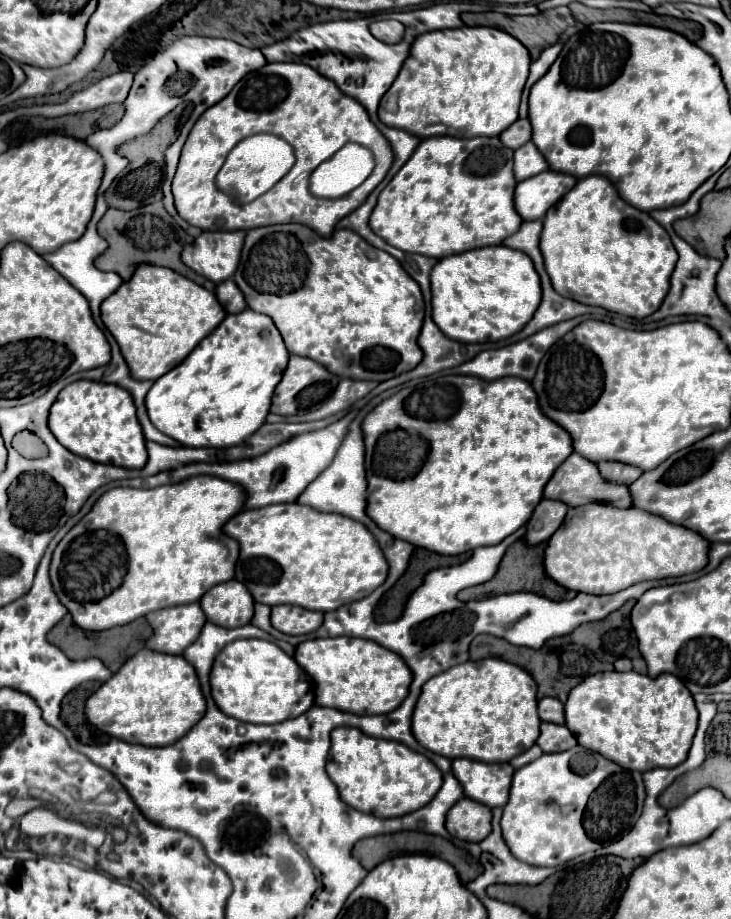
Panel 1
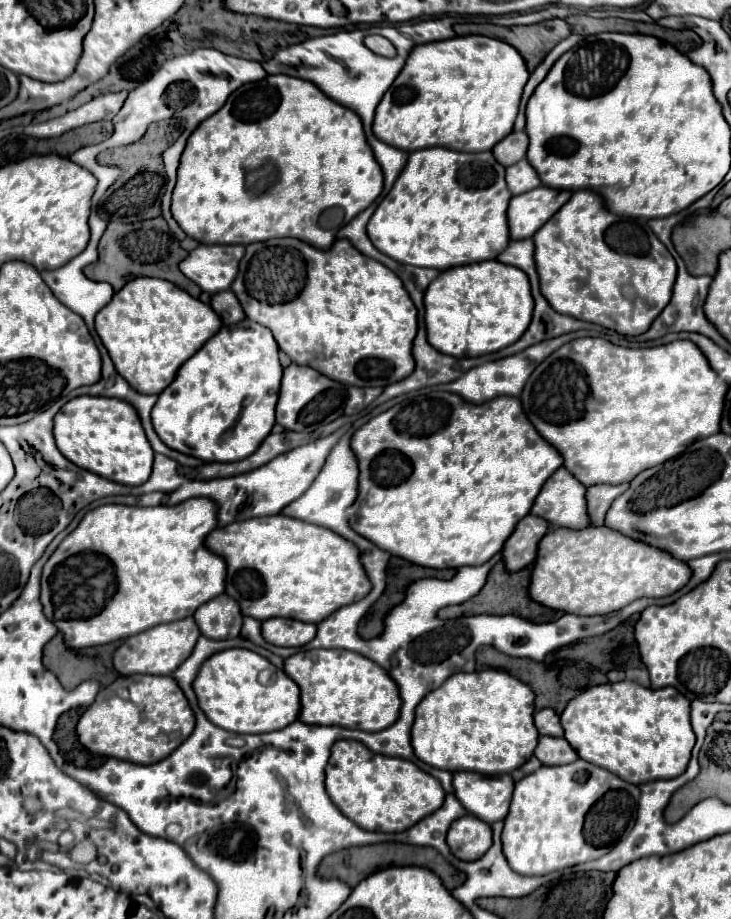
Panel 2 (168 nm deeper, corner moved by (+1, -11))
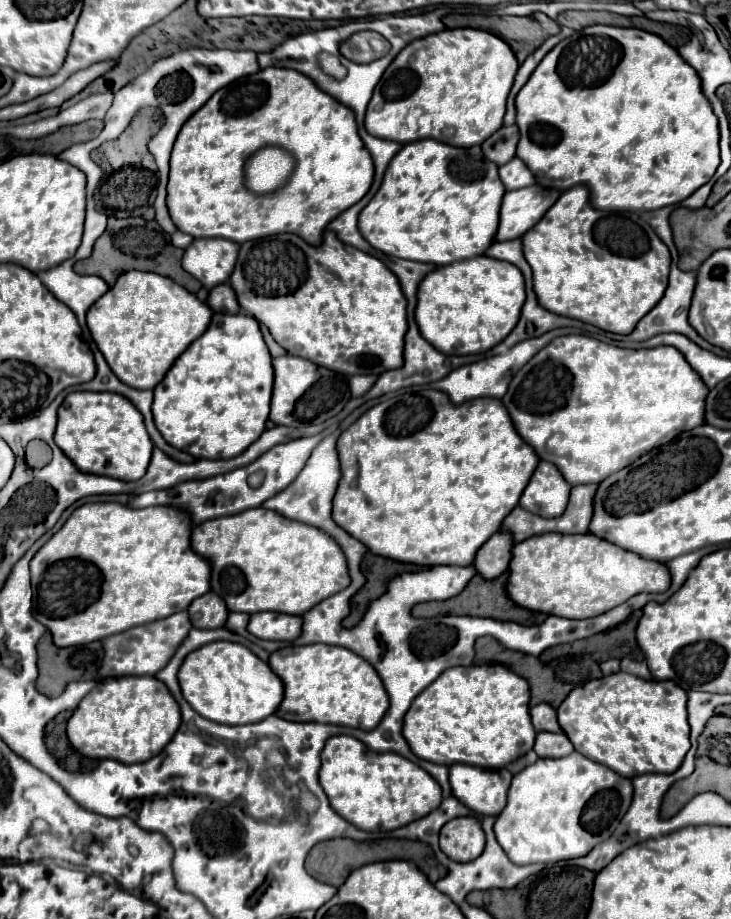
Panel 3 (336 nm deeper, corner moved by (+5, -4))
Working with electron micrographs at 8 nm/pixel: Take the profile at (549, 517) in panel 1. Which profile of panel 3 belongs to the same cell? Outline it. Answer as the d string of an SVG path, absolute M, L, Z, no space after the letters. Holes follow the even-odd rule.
M498 531L478 549L476 559L474 559L474 569L480 573L484 579L494 579L502 575L508 569L508 563L512 559L512 547L514 541L506 531Z

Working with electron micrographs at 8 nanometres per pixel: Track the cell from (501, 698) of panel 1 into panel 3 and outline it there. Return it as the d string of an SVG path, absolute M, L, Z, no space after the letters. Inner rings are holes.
M504 665L450 667L412 703L404 717L404 739L426 761L466 763L482 769L502 769L528 753L536 731L528 713L530 691L526 679Z

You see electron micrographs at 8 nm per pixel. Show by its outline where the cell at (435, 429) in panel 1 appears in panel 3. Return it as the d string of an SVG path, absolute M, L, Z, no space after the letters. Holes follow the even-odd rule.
M406 387L396 397L382 401L382 403L374 405L372 409L368 409L348 429L344 429L340 433L336 449L338 449L342 477L338 481L338 489L332 499L334 523L340 525L346 533L350 533L354 539L362 541L374 555L402 561L402 563L416 563L416 565L460 565L460 567L472 565L476 551L500 529L500 523L504 521L504 517L518 505L522 489L528 485L528 481L540 461L538 455L534 453L534 449L530 449L530 445L526 445L522 441L522 437L518 437L518 433L514 431L510 415L506 413L500 399L482 397L482 399L466 401L462 405L454 405L442 391L420 389L420 387Z

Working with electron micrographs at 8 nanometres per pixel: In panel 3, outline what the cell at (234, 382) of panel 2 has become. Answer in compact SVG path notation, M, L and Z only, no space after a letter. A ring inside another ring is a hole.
M214 313L206 333L178 357L154 389L152 413L158 431L170 445L200 459L230 459L244 453L266 429L274 383L272 360L254 317Z

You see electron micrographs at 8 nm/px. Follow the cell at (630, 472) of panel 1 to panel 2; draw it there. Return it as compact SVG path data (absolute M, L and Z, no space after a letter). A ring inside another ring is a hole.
M596 484L596 486L588 488L588 492L586 492L586 500L590 496L588 514L590 514L594 526L604 524L604 516L608 512L610 504L616 500L618 494L626 492L626 488L628 488L628 484Z

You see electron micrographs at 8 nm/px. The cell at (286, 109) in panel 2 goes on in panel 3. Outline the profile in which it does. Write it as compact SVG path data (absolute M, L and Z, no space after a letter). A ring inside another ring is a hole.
M268 67L216 91L210 101L182 125L170 157L166 207L174 225L192 237L224 237L242 245L278 233L294 233L310 245L320 245L324 227L368 193L372 177L372 157L358 137L352 109L334 101L328 93L322 93L306 75L294 69ZM266 145L290 149L296 157L296 169L284 189L260 197L246 191L242 169L248 155Z

